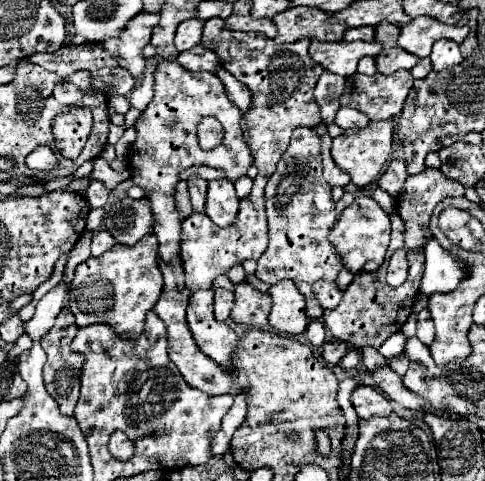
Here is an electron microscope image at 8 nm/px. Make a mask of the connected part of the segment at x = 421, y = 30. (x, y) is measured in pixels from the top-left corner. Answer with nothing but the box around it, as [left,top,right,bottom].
[397,16,469,58]

